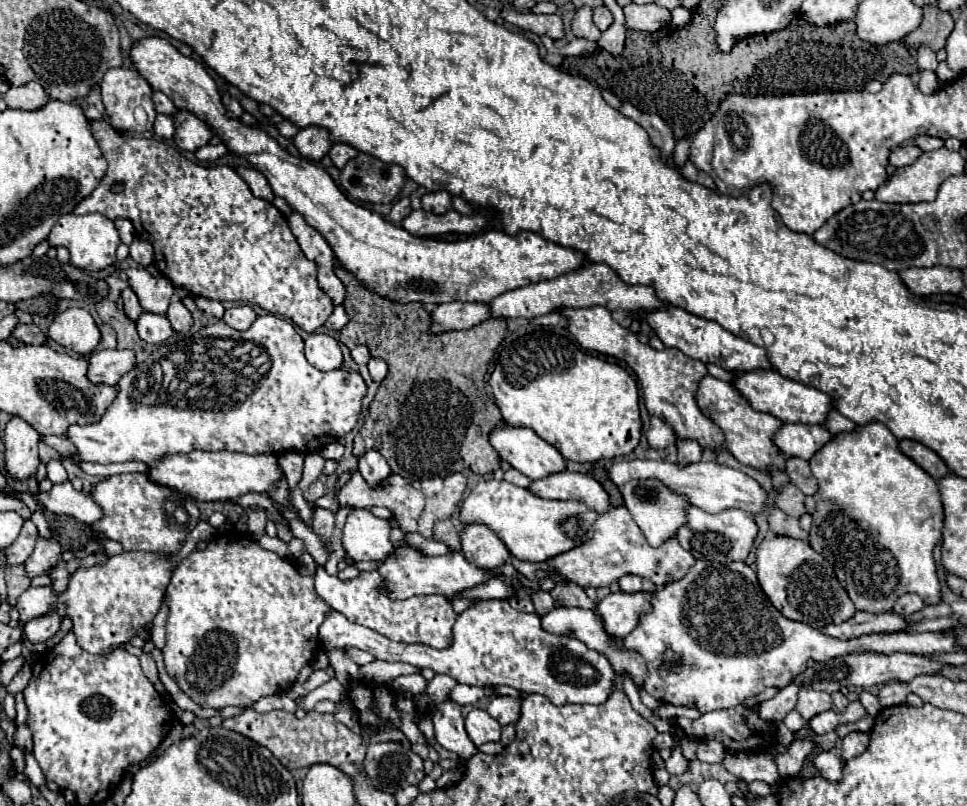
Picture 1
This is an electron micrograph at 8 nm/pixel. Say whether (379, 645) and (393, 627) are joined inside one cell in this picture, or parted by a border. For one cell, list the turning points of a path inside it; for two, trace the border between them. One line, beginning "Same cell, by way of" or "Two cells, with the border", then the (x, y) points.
Two cells, with the border (337, 611), (351, 622), (385, 635), (385, 638), (389, 638), (389, 640), (405, 642), (405, 644), (424, 644), (434, 649), (444, 649)

